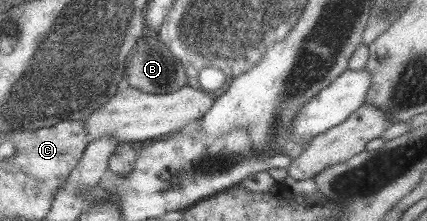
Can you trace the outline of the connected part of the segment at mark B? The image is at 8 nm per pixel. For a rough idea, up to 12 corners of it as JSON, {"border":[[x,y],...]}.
{"border":[[148,33],[129,59],[126,84],[168,94],[189,85],[186,67]]}

